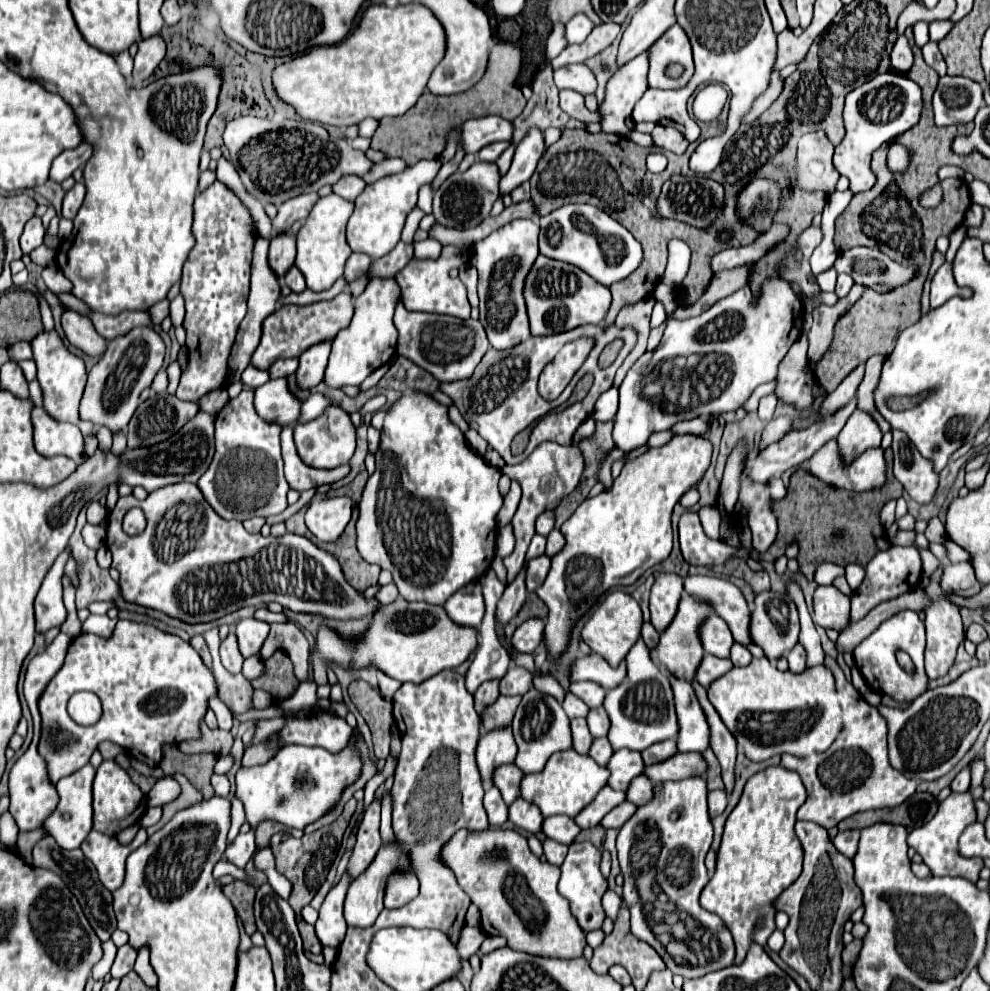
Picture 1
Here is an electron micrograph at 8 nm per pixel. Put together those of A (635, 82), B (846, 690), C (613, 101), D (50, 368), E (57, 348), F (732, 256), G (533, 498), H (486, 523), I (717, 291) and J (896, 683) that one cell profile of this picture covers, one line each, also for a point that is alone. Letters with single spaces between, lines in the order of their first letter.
A C
B
D E
F
G
H
I
J

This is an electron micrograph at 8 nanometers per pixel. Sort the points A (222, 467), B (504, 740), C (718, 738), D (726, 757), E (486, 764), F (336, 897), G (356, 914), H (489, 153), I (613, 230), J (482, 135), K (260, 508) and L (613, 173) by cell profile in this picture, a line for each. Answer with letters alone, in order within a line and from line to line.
A K
B E
C D
F
G
H
I
J
L

